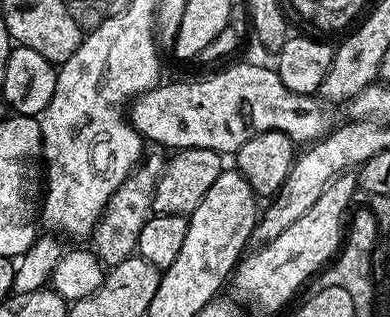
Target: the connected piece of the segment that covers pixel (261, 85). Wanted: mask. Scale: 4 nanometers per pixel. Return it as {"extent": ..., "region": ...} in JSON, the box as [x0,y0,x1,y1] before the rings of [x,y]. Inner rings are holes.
{"extent":[128,64,332,156],"region":[[[236,64],[202,80],[180,80],[155,85],[134,98],[128,110],[128,119],[149,143],[152,141],[169,150],[211,149],[221,156],[230,156],[238,152],[248,138],[260,133],[286,133],[295,144],[310,144],[324,138],[331,131],[332,123],[323,107],[325,105],[315,95],[296,94],[288,90],[273,67]]]}

